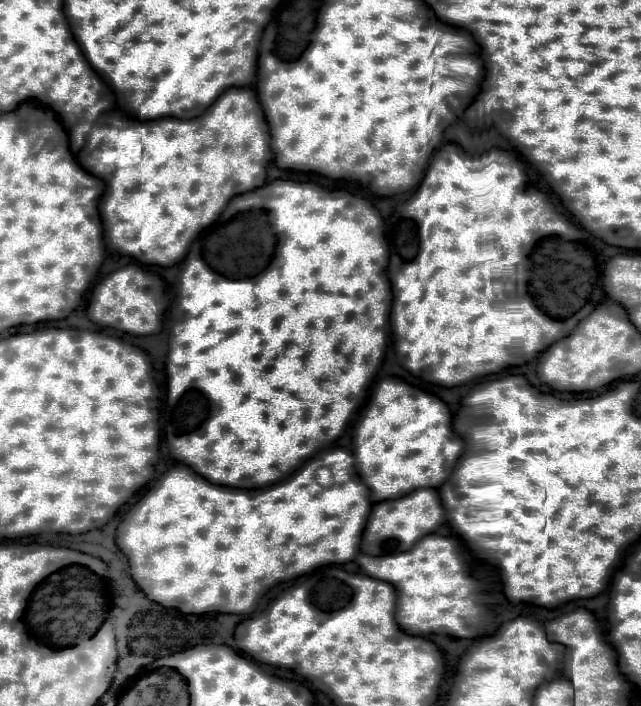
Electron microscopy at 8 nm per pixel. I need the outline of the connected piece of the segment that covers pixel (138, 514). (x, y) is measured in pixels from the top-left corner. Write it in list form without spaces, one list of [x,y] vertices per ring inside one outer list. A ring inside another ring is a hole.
[[[333,448],[331,451],[322,451],[314,459],[310,459],[303,464],[295,473],[268,489],[256,489],[256,491],[242,491],[242,489],[228,489],[220,485],[212,485],[204,477],[196,475],[190,467],[186,465],[176,465],[172,471],[165,473],[142,499],[134,505],[123,517],[116,529],[116,545],[118,549],[128,557],[128,573],[134,579],[136,587],[154,603],[176,609],[184,615],[204,615],[204,613],[236,613],[236,615],[248,615],[252,613],[257,600],[272,585],[278,585],[282,581],[296,579],[304,573],[314,571],[316,567],[324,565],[340,565],[350,561],[360,545],[360,537],[364,531],[366,517],[370,513],[370,499],[368,499],[368,487],[360,483],[360,477],[354,469],[354,457],[352,453],[344,451],[343,448]]]

